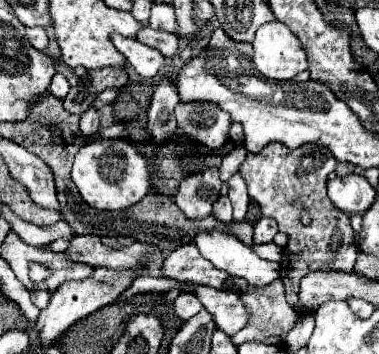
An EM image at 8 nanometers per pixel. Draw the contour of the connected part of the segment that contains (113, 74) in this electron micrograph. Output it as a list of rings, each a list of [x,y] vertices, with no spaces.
[[[103,67],[103,69],[91,69],[87,71],[75,87],[67,93],[62,100],[65,111],[81,115],[93,105],[93,99],[97,93],[105,89],[119,89],[129,81],[127,67]]]

